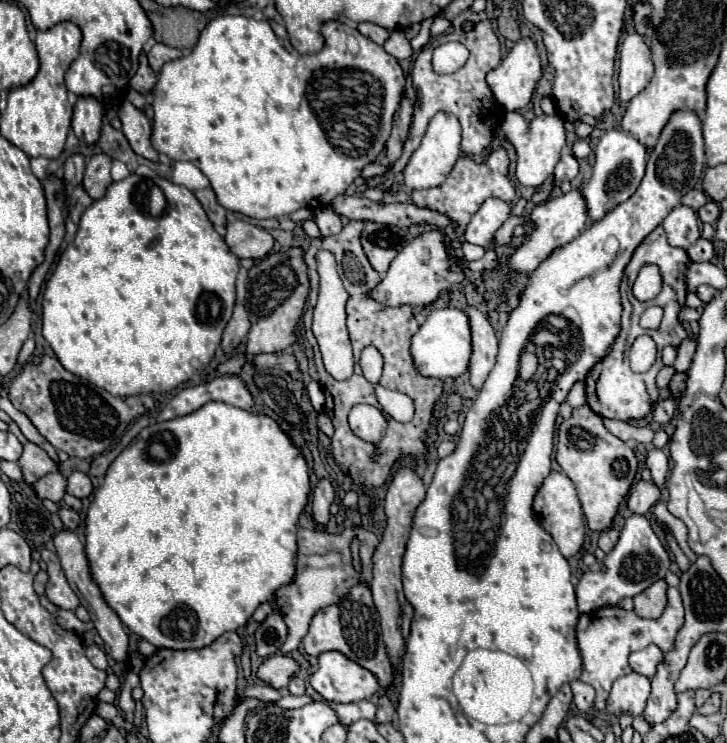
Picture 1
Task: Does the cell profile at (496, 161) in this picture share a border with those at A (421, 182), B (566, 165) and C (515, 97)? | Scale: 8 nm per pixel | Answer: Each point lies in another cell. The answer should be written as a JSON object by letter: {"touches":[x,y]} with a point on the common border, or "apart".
{"A":{"touches":[443,182]},"B":"apart","C":"apart"}

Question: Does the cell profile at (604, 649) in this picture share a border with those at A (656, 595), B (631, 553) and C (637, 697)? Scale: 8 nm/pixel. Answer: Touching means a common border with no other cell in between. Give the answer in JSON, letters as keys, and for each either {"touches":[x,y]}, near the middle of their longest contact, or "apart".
{"A":{"touches":[660,615]},"B":{"touches":[599,609]},"C":{"touches":[611,688]}}

